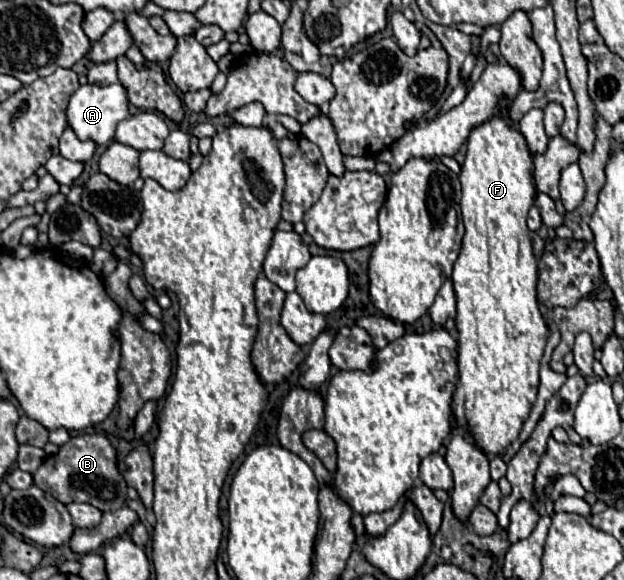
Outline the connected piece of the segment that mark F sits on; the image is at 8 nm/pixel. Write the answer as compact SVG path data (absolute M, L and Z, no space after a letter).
M499 98L493 118L479 124L467 138L467 154L459 172L465 236L451 276L457 296L455 324L459 344L459 384L453 396L455 412L467 420L471 436L487 454L499 454L519 436L537 396L539 360L547 342L547 324L537 302L537 260L531 248L531 232L525 224L537 192L533 182L533 156L523 134L513 126L509 108L511 100Z

